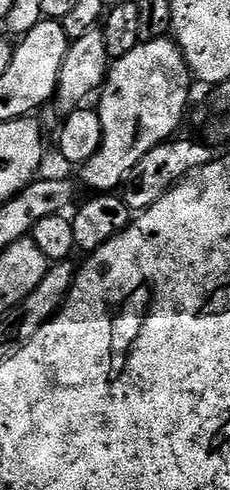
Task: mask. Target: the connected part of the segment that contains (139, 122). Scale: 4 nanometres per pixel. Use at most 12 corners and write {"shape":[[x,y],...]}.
{"shape":[[169,36],[110,65],[95,106],[105,139],[80,171],[116,191],[189,106]]}

